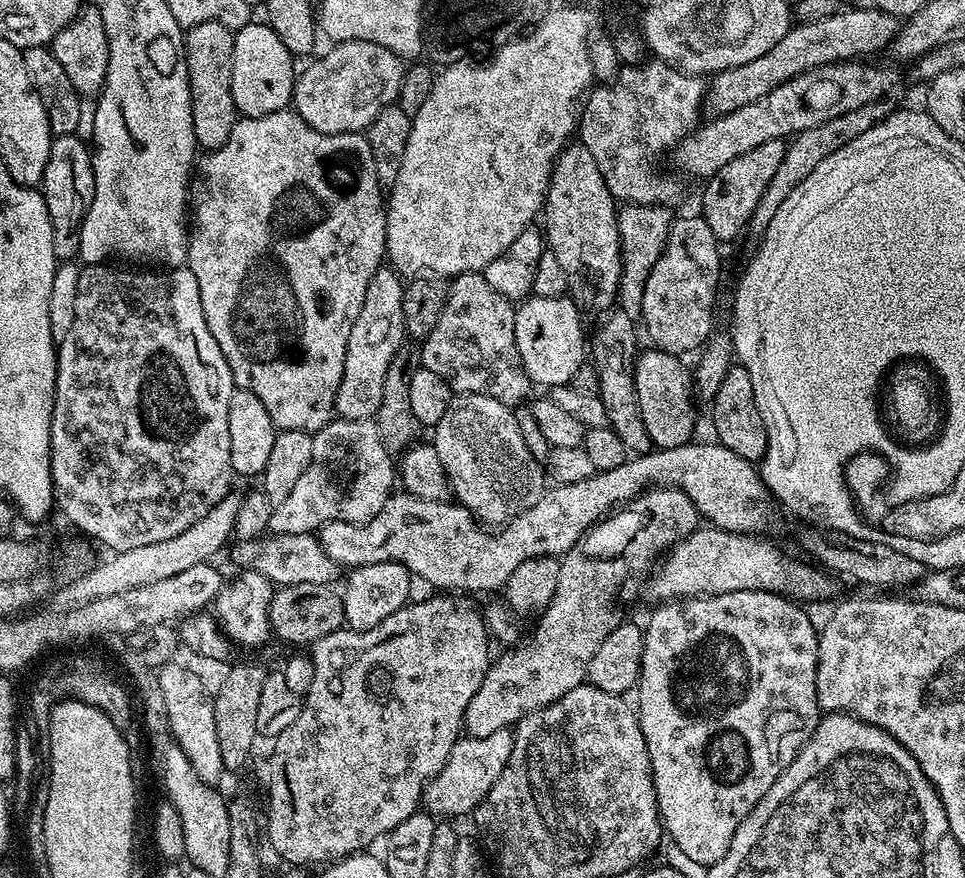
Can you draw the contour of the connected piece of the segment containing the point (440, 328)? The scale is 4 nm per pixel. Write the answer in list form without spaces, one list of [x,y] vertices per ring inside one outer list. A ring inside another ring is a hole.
[[[463,272],[461,276],[451,277],[441,317],[433,332],[422,340],[419,349],[421,365],[426,370],[434,370],[434,374],[451,386],[453,393],[482,394],[509,406],[519,405],[523,401],[520,399],[530,389],[530,381],[518,354],[518,342],[514,342],[516,310],[517,305],[513,301],[498,294],[498,290],[486,282],[483,272]]]

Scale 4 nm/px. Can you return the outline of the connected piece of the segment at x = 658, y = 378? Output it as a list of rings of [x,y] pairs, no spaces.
[[[655,346],[649,352],[641,351],[637,355],[632,377],[636,383],[638,407],[646,430],[657,449],[673,448],[689,443],[696,428],[696,404],[694,395],[694,376],[683,364],[679,355],[664,352]]]

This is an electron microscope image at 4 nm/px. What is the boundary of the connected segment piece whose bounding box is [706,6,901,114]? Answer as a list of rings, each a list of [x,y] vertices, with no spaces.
[[[847,8],[818,22],[797,23],[771,50],[754,58],[754,62],[742,62],[742,66],[715,73],[706,88],[707,111],[723,114],[750,106],[750,102],[758,102],[758,98],[770,94],[770,90],[782,86],[782,82],[790,82],[790,78],[798,74],[821,68],[824,64],[871,57],[868,56],[871,52],[887,49],[896,39],[901,25],[897,17],[873,8]]]

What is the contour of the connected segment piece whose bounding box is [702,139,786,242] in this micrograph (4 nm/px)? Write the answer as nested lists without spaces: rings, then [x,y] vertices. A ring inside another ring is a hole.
[[[783,139],[762,142],[762,146],[749,150],[746,154],[738,154],[734,162],[730,162],[718,173],[718,178],[709,179],[705,183],[708,185],[704,188],[702,215],[710,230],[714,230],[717,240],[721,242],[736,240],[746,232],[748,219],[754,214],[762,194],[766,194],[766,186],[770,186],[770,178],[774,178],[778,166],[782,166],[785,147]]]

